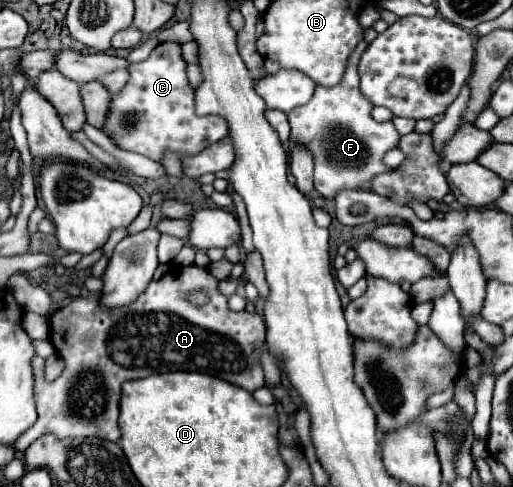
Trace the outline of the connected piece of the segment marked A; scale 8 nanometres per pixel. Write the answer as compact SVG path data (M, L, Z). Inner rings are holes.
M176 266L176 270L170 270L166 272L160 280L152 280L150 286L146 288L146 292L132 304L132 306L126 306L126 308L114 308L114 310L106 310L106 308L100 308L96 302L98 302L98 294L90 294L88 298L74 298L68 306L52 312L48 316L48 322L50 322L50 342L54 346L58 346L58 354L62 356L64 360L64 372L54 380L54 382L46 382L43 377L43 369L41 365L33 365L33 358L31 365L34 371L34 400L36 400L36 410L38 410L38 420L36 424L24 432L24 436L20 436L16 440L16 448L18 450L26 450L32 440L44 436L44 434L54 434L56 438L84 438L84 436L98 436L102 440L110 440L110 442L116 442L120 438L120 430L118 430L118 400L120 400L120 386L122 382L126 380L136 380L136 378L146 378L146 376L152 376L152 374L158 374L158 372L172 372L172 370L182 370L182 372L202 372L202 374L210 374L210 376L216 376L220 380L226 380L230 384L236 384L248 392L254 392L256 388L264 386L264 372L260 368L260 352L258 352L258 344L262 342L264 334L266 334L266 326L264 326L264 320L260 314L250 314L250 312L232 312L228 308L228 298L222 296L218 290L216 290L216 284L218 280L204 268L200 266ZM194 290L202 290L208 294L208 302L204 306L196 306L192 302L188 302L188 294L194 292Z

